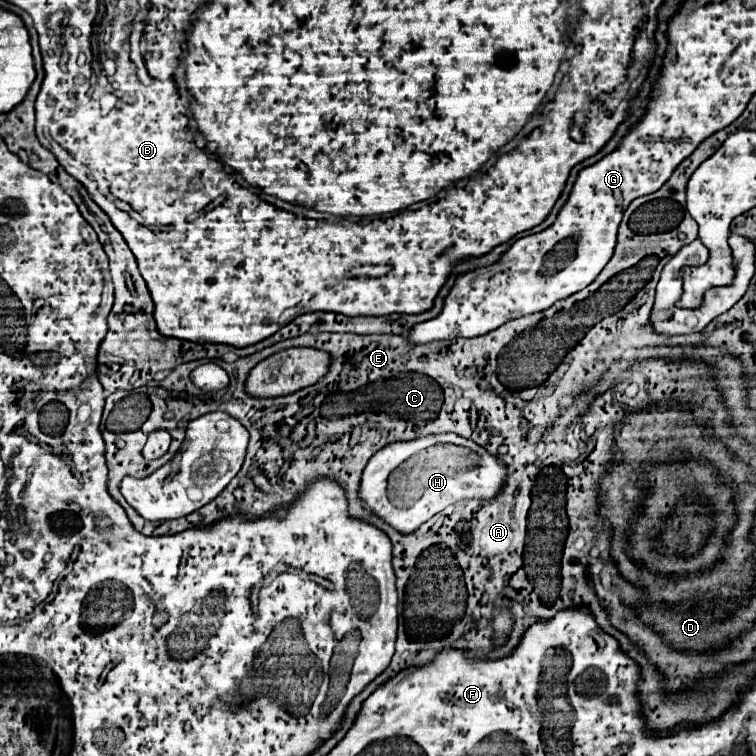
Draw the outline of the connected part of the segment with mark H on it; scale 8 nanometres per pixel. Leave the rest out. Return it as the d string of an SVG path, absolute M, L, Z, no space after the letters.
M443 433L443 435L429 435L419 437L415 441L399 441L383 447L377 451L361 477L359 485L359 499L363 503L363 509L371 511L385 523L389 523L399 533L415 533L429 517L443 511L447 505L463 501L463 499L493 499L499 493L499 487L505 481L505 467L489 455L481 445L473 443L471 439L463 439L455 433Z

